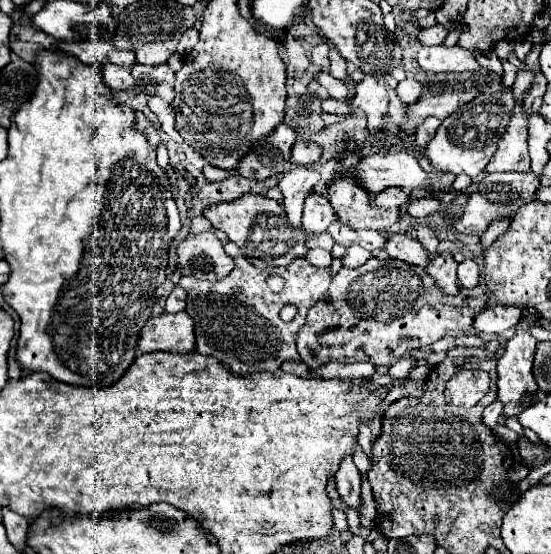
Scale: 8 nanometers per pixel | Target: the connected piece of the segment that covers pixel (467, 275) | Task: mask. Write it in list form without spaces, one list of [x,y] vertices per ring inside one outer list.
[[[466,259],[466,261],[462,261],[458,265],[458,281],[466,289],[472,289],[472,287],[478,285],[478,281],[480,281],[480,269],[478,269],[478,265],[472,259]]]

